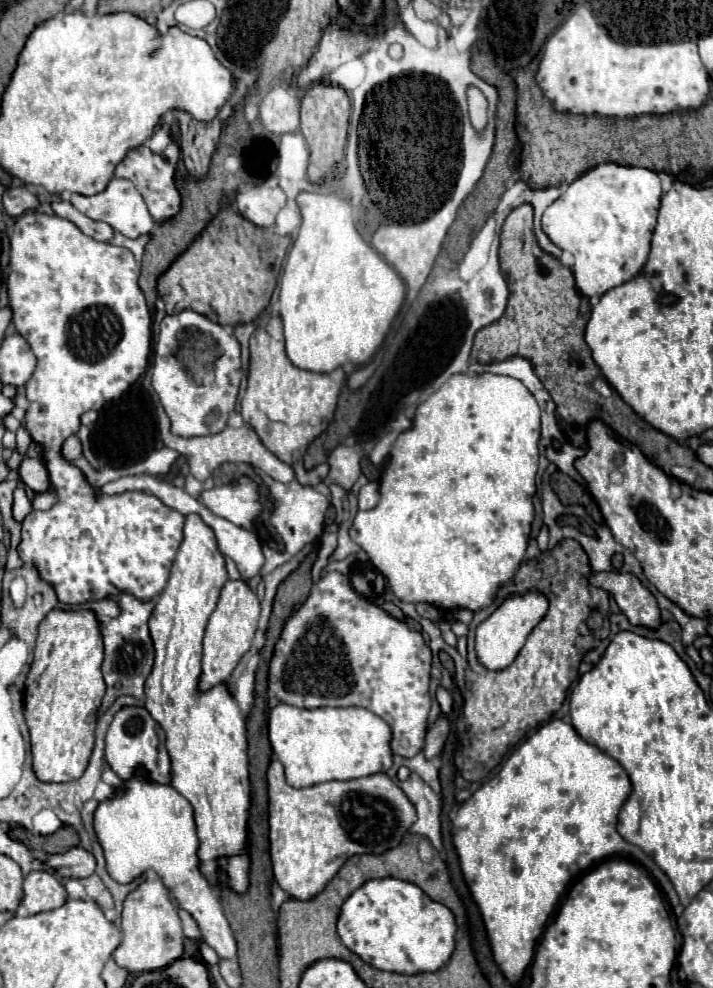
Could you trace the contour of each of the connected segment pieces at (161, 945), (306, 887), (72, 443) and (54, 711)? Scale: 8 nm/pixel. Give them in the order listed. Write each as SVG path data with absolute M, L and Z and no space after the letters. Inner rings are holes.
M160 878L140 882L128 896L124 898L122 910L122 942L114 950L114 960L128 968L130 972L146 972L168 966L172 960L178 960L184 950L184 934L182 924L176 912L176 904L162 884Z
M272 760L268 768L268 798L274 878L296 900L310 900L322 892L350 856L380 854L396 848L416 820L410 800L382 772L348 782L332 780L310 788L292 788L284 778L280 760Z
M70 436L70 438L64 440L60 452L62 452L62 456L66 460L74 460L74 458L78 458L82 454L82 444L80 444L80 440L76 436Z
M54 608L40 622L34 662L26 678L24 716L30 728L34 772L42 782L72 782L88 766L98 708L106 692L102 660L104 640L92 610Z

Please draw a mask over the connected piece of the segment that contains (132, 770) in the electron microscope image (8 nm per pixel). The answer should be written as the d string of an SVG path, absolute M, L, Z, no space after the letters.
M128 706L122 708L110 728L108 728L108 736L106 736L106 762L108 766L122 778L122 780L130 780L134 778L138 768L146 770L148 782L156 782L156 784L168 784L170 782L170 758L164 746L164 730L158 726L158 722L152 720L150 712L146 708L136 708L136 706Z

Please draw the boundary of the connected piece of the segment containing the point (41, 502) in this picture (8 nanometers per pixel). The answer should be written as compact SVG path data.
M42 492L42 494L38 494L38 496L34 498L32 506L34 506L36 510L50 510L56 502L58 502L58 498L56 498L54 492Z

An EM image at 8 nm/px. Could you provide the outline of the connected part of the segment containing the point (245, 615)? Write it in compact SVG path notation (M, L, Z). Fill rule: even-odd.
M228 580L220 592L218 606L210 614L206 634L204 634L204 656L202 656L202 674L198 680L198 690L206 692L216 684L222 684L230 678L238 660L250 650L256 626L260 616L260 602L256 594L242 580Z

